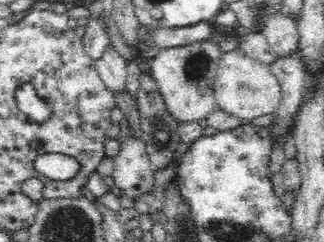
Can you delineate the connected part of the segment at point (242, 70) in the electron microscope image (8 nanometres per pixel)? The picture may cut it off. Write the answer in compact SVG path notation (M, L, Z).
M242 50L222 52L214 79L215 106L240 120L254 120L258 116L272 114L280 104L281 86L270 65L256 62Z

